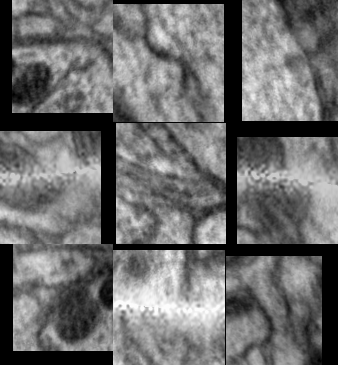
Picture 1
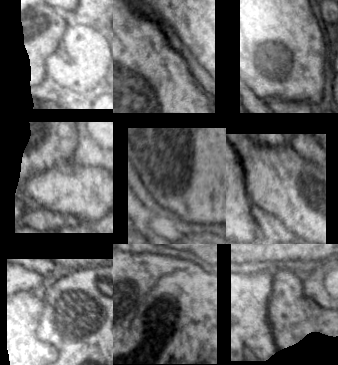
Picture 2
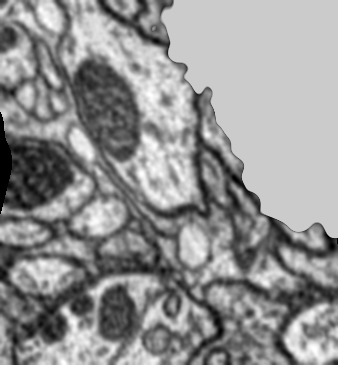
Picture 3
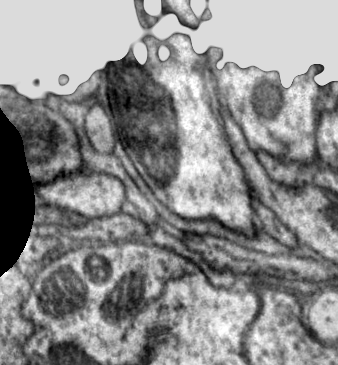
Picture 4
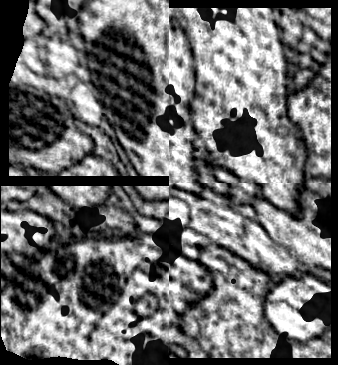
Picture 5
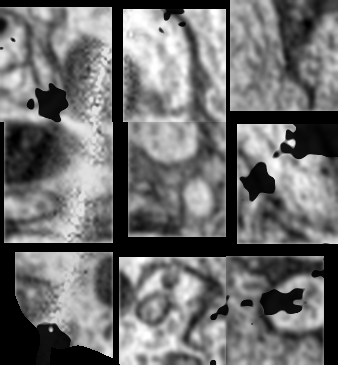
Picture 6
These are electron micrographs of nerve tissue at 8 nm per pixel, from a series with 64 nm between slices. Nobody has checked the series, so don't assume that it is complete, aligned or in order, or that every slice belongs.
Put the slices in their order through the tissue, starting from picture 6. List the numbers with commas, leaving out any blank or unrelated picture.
6, 3, 5, 1, 4, 2

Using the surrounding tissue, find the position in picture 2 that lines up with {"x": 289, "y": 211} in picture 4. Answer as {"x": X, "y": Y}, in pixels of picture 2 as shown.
{"x": 274, "y": 198}

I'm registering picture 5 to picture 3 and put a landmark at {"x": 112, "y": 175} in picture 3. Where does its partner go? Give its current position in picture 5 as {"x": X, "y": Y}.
{"x": 117, "y": 139}

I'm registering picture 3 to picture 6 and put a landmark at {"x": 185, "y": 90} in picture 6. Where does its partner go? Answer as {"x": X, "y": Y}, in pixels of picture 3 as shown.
{"x": 181, "y": 117}

